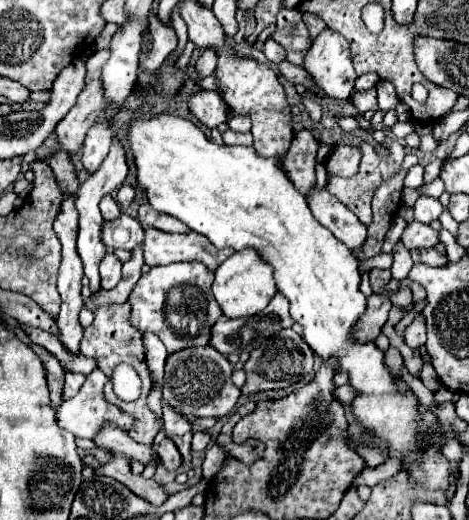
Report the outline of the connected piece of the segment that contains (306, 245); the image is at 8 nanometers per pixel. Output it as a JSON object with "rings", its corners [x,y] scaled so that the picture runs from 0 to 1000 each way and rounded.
{"rings":[[[341,219],[341,223],[328,223],[328,227],[307,227],[307,231],[294,231],[294,235],[281,235],[281,242],[273,246],[273,273],[281,281],[281,292],[286,292],[286,304],[290,304],[290,323],[294,323],[294,358],[316,373],[316,388],[337,404],[337,408],[350,408],[350,412],[362,412],[380,423],[388,423],[392,431],[405,435],[405,442],[422,446],[422,450],[435,450],[461,477],[495,477],[495,481],[520,481],[520,477],[542,477],[563,500],[576,504],[576,512],[584,515],[584,538],[588,538],[588,554],[593,562],[601,562],[614,577],[618,577],[618,608],[648,631],[644,638],[644,650],[652,654],[652,662],[678,681],[687,685],[687,692],[699,692],[704,685],[716,685],[721,688],[721,715],[742,715],[746,719],[746,731],[742,738],[751,746],[763,750],[763,762],[755,765],[751,773],[751,796],[763,812],[772,812],[772,819],[793,835],[793,838],[806,838],[814,842],[827,858],[844,862],[861,885],[866,896],[874,896],[878,904],[878,919],[887,923],[891,935],[908,935],[908,938],[921,938],[921,942],[955,942],[955,885],[938,873],[938,862],[917,862],[917,858],[900,858],[900,846],[908,842],[908,823],[917,815],[925,815],[925,800],[917,796],[891,796],[887,781],[891,781],[891,765],[883,762],[883,754],[870,746],[870,738],[861,731],[840,731],[832,723],[832,712],[823,708],[819,700],[819,677],[810,677],[797,658],[789,662],[759,662],[746,642],[751,642],[751,631],[755,631],[755,619],[763,615],[763,608],[780,596],[780,569],[768,562],[768,527],[763,527],[763,500],[759,492],[721,462],[708,454],[708,446],[699,438],[691,438],[687,431],[678,431],[678,423],[670,423],[657,392],[652,392],[652,381],[640,377],[640,369],[627,362],[627,354],[618,354],[610,331],[601,327],[601,315],[593,304],[559,304],[546,296],[546,288],[537,281],[461,281],[452,269],[443,269],[431,250],[422,242],[414,242],[409,235],[392,231],[392,227],[380,227],[380,223],[362,223],[362,219]]]}

